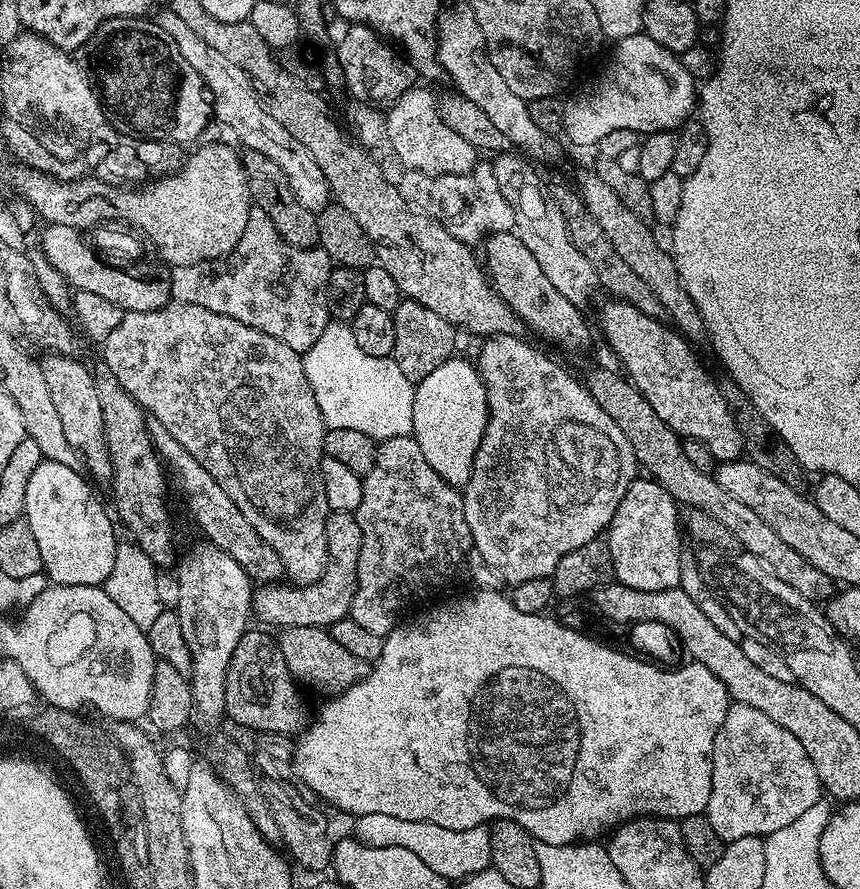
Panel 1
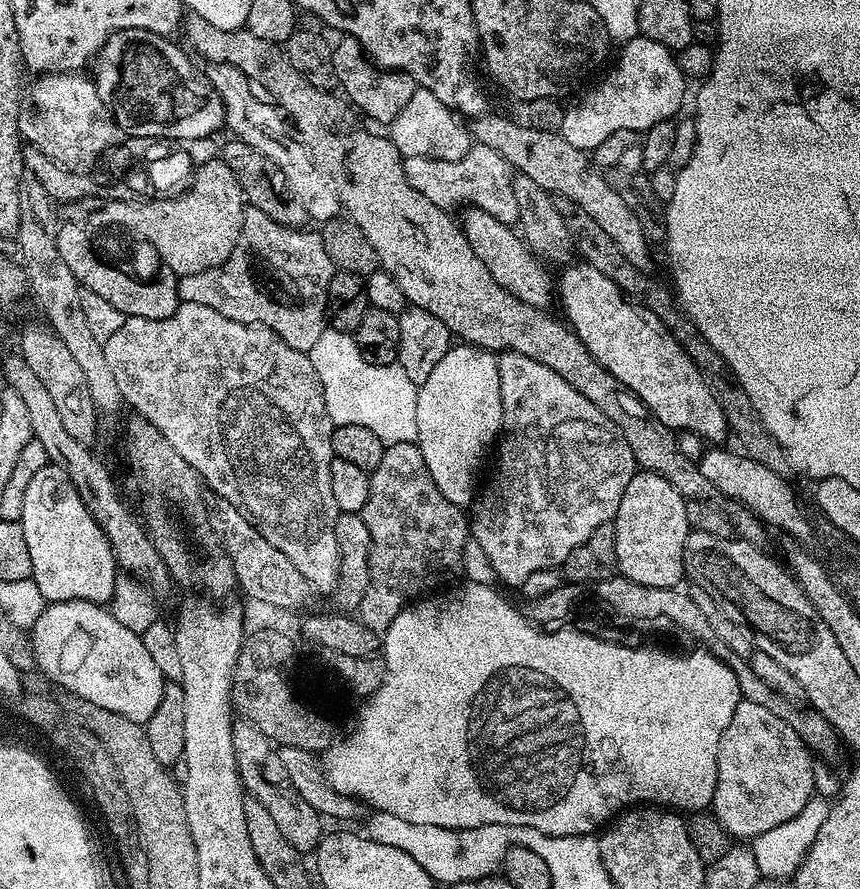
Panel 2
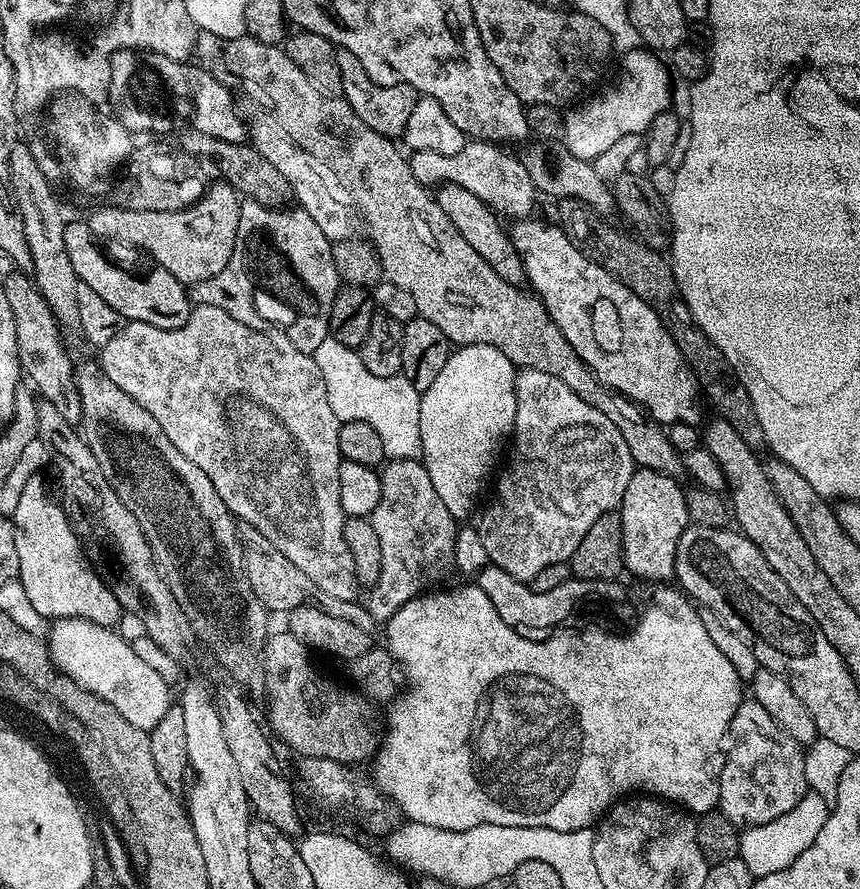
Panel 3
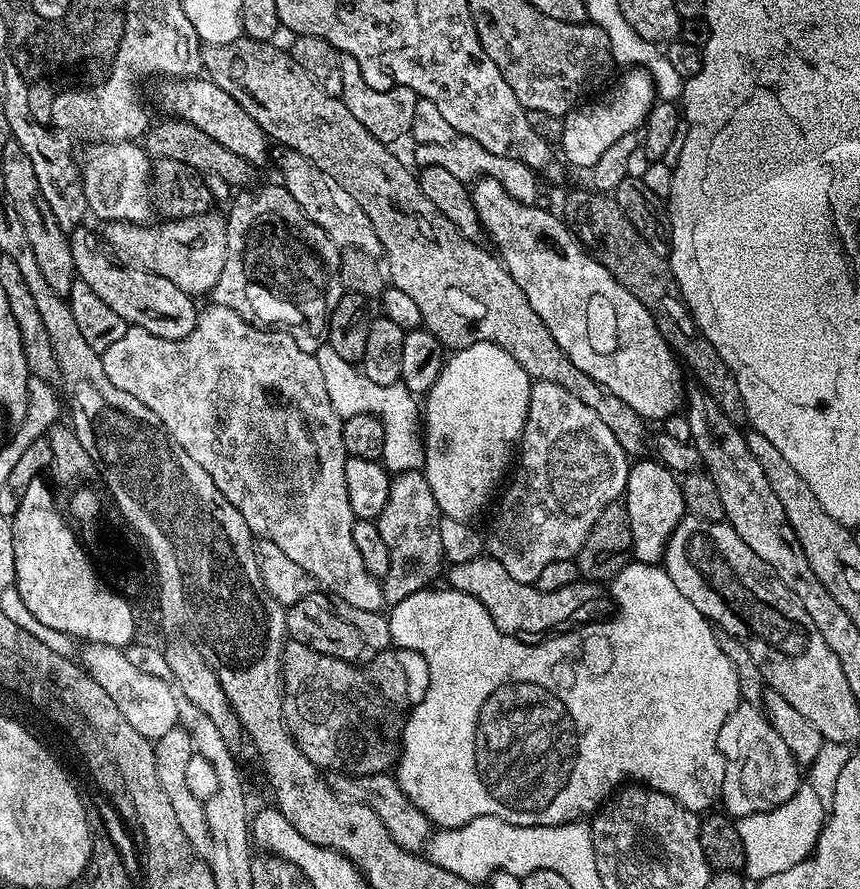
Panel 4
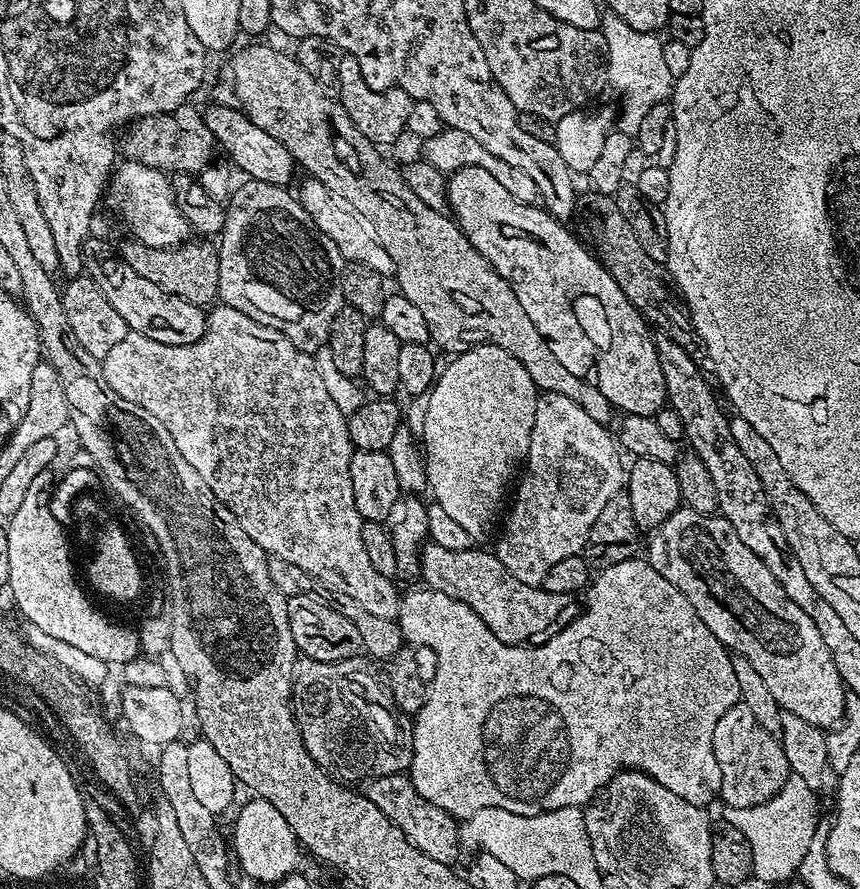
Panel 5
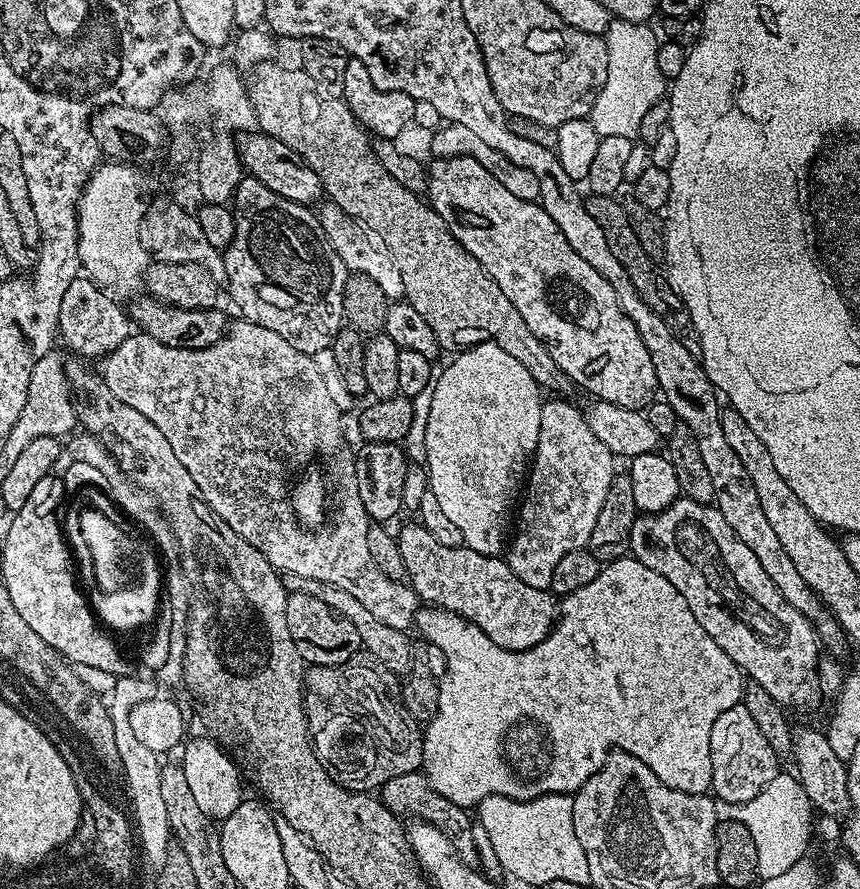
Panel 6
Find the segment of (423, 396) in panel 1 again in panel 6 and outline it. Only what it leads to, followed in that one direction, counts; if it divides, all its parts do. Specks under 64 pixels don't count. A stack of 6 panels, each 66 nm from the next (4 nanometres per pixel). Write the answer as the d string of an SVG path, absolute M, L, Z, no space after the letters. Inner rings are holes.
M491 342L473 344L476 344L473 348L465 347L465 352L441 376L439 373L435 377L428 421L424 424L424 460L428 463L428 491L438 498L442 510L458 525L463 545L478 554L499 557L510 536L510 521L530 471L530 461L536 455L542 389L530 370L518 358L510 358L502 346Z

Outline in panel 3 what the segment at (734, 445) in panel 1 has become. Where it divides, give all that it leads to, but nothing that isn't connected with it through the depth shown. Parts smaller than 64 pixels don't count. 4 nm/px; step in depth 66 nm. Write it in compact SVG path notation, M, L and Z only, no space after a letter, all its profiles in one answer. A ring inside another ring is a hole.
M520 218L513 223L516 225L511 225L510 235L512 244L524 262L524 274L527 283L529 285L532 283L530 285L531 291L542 301L545 310L550 314L550 318L558 326L558 330L562 330L566 342L570 342L570 346L574 346L574 354L578 354L578 358L582 358L582 362L594 373L597 380L601 380L605 386L614 389L615 392L623 392L629 400L635 402L643 411L647 412L657 424L667 426L669 424L677 424L678 422L686 422L687 424L699 425L701 423L700 400L702 404L700 385L696 382L696 375L693 374L692 368L682 358L682 350L678 350L678 346L674 346L674 338L670 338L666 326L662 326L658 314L654 314L654 310L650 306L646 306L646 302L642 302L642 298L638 298L638 294L631 292L617 276L612 275L612 273L606 271L602 266L598 266L585 252L581 252L573 244L572 239L568 237L567 232L560 227L559 223L543 224L542 221L536 219Z

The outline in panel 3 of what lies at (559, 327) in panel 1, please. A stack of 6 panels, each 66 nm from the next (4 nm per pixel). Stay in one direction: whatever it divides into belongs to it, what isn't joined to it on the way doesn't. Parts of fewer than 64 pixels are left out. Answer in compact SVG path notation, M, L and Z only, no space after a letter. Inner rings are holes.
M443 183L437 187L434 195L442 209L442 214L446 214L446 218L450 218L450 222L454 222L458 234L462 234L462 238L466 238L466 243L477 254L482 254L482 258L486 258L486 262L490 262L490 270L494 270L494 274L506 278L506 282L517 286L525 283L524 262L512 244L509 229L500 225L501 217L493 212L486 202L482 202L482 198L478 198L478 194L473 194L456 183Z

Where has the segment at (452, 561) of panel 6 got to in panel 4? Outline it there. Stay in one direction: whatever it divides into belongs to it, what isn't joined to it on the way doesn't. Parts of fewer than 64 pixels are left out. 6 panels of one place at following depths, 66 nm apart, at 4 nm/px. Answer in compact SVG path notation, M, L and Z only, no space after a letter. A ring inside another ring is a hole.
M487 554L471 559L469 562L451 565L447 569L446 580L451 587L478 598L486 606L494 624L504 633L515 636L527 636L526 634L540 636L557 629L554 627L568 621L588 602L598 599L603 588L595 581L581 578L567 586L562 586L561 589L538 590L533 584L512 578L497 559Z

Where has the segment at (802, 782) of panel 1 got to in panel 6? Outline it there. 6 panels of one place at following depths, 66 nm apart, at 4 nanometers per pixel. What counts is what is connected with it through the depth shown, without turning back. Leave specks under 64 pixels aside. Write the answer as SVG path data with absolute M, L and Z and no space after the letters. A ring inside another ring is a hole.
M741 702L735 704L726 714L718 714L718 722L714 722L714 730L710 730L710 762L712 763L712 786L717 801L726 804L750 802L781 771L781 761L770 750L770 742L766 742L762 730L754 723L750 710Z

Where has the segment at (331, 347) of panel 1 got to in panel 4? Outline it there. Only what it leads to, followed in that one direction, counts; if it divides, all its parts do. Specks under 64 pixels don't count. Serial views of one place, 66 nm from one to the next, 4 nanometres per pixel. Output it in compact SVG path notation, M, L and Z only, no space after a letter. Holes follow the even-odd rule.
M325 346L314 355L326 382L326 394L330 394L330 402L340 417L374 414L384 423L386 442L382 463L389 473L421 471L424 467L422 408L414 393L403 382L390 386L370 382L370 378L366 378L357 365L346 362L346 358L341 358L333 348Z

